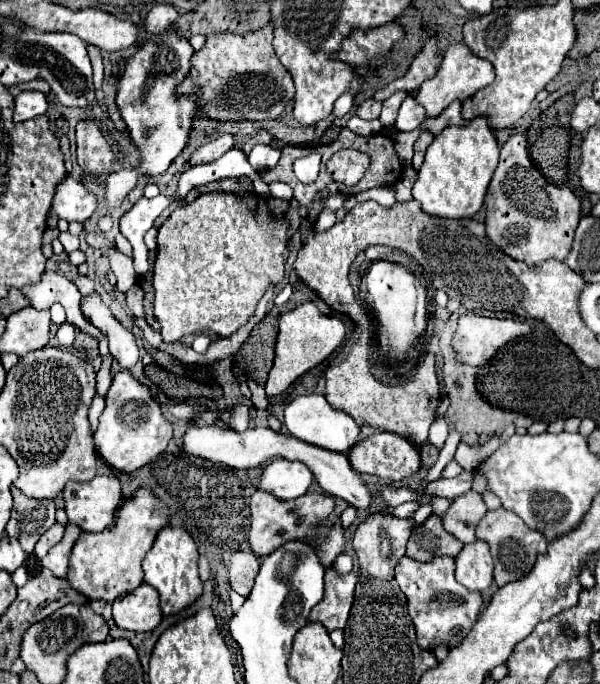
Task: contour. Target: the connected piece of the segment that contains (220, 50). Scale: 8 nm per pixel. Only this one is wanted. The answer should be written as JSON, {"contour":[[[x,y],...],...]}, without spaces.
{"contour":[[[269,24],[261,28],[259,32],[249,32],[243,36],[233,34],[215,34],[207,36],[205,46],[193,54],[193,74],[185,78],[185,84],[177,88],[177,92],[201,92],[201,108],[197,110],[197,118],[209,116],[215,120],[275,120],[285,106],[293,100],[293,80],[287,70],[283,70],[281,62],[277,60],[273,46],[273,30]]]}

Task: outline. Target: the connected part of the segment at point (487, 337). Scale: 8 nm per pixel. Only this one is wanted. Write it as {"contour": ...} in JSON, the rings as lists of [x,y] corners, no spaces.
{"contour":[[[467,314],[459,318],[459,328],[453,344],[461,362],[471,366],[485,366],[503,346],[529,334],[531,326],[525,322]]]}

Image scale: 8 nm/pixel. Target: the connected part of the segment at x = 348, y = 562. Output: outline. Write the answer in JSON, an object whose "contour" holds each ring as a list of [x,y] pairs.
{"contour":[[[342,554],[333,563],[333,568],[339,573],[339,575],[346,575],[352,571],[353,559],[348,554]]]}

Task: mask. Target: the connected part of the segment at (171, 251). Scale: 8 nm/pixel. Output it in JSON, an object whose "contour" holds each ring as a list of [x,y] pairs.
{"contour":[[[201,194],[187,206],[177,208],[157,236],[157,260],[153,272],[155,316],[161,324],[165,342],[185,340],[195,334],[213,332],[219,338],[233,334],[255,312],[267,284],[277,284],[284,277],[287,258],[287,220],[271,218],[267,202],[259,194]]]}

